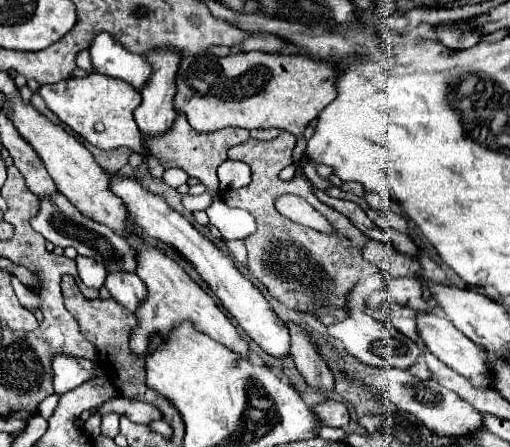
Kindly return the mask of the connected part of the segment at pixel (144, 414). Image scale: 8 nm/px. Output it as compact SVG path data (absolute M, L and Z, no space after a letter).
M125 397L107 401L97 411L101 415L115 411L119 415L127 415L133 423L151 423L151 421L159 419L159 409L155 409L155 405L147 405L143 401L133 401L133 399L125 399Z

